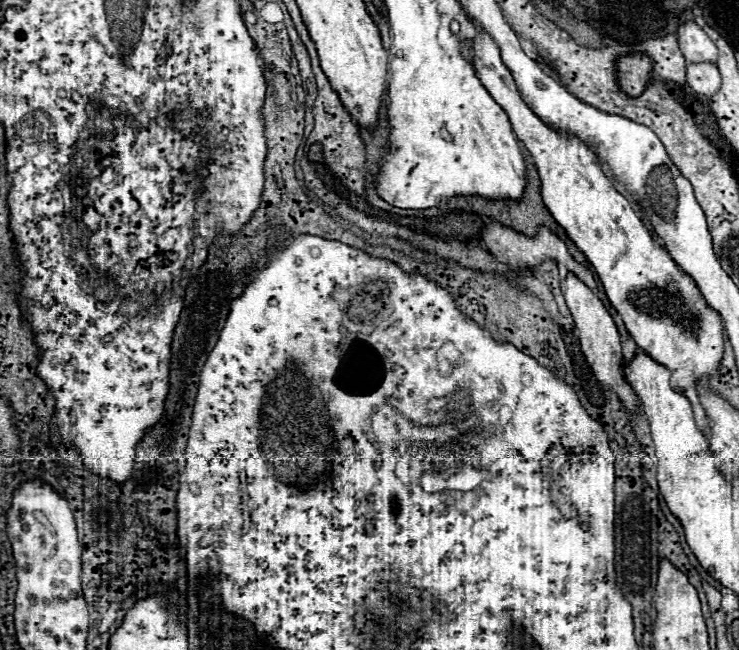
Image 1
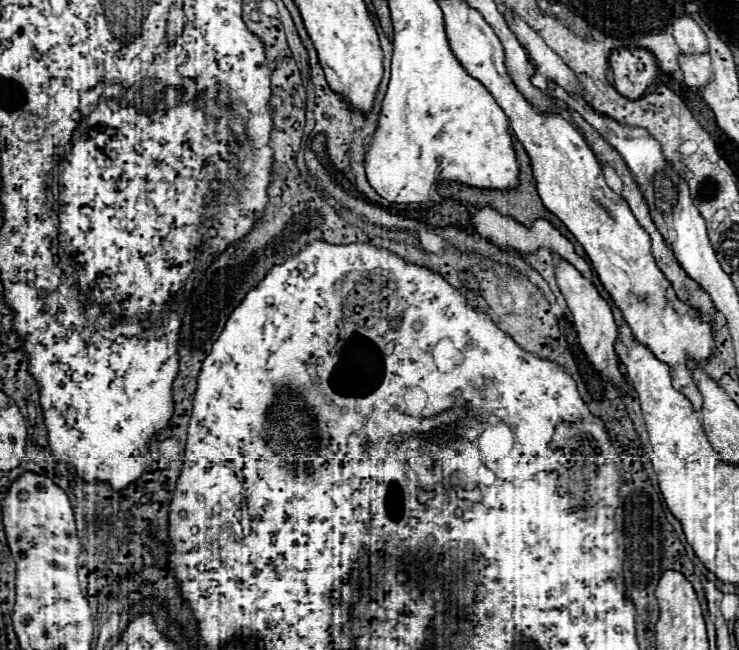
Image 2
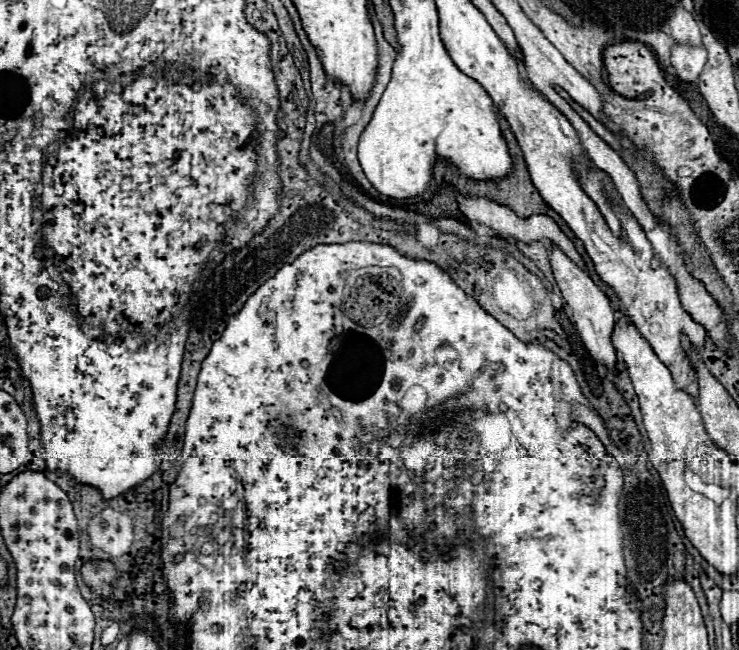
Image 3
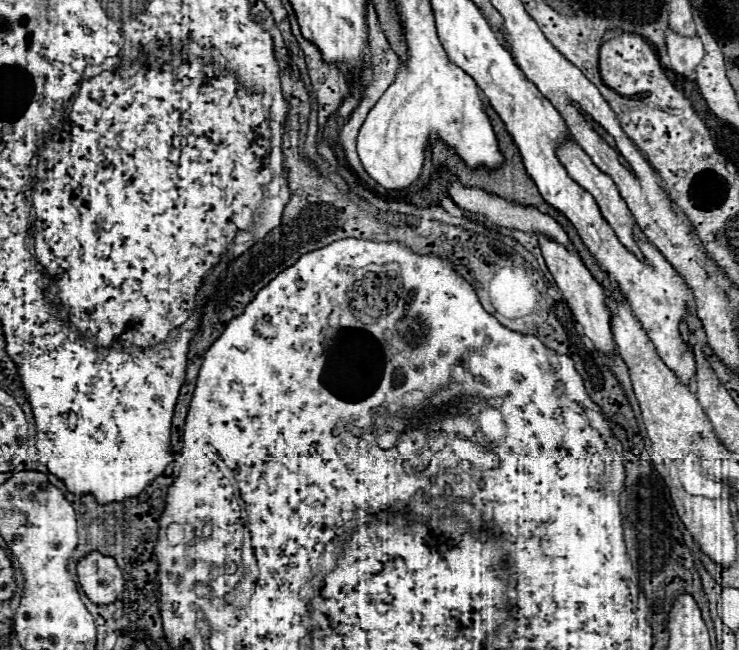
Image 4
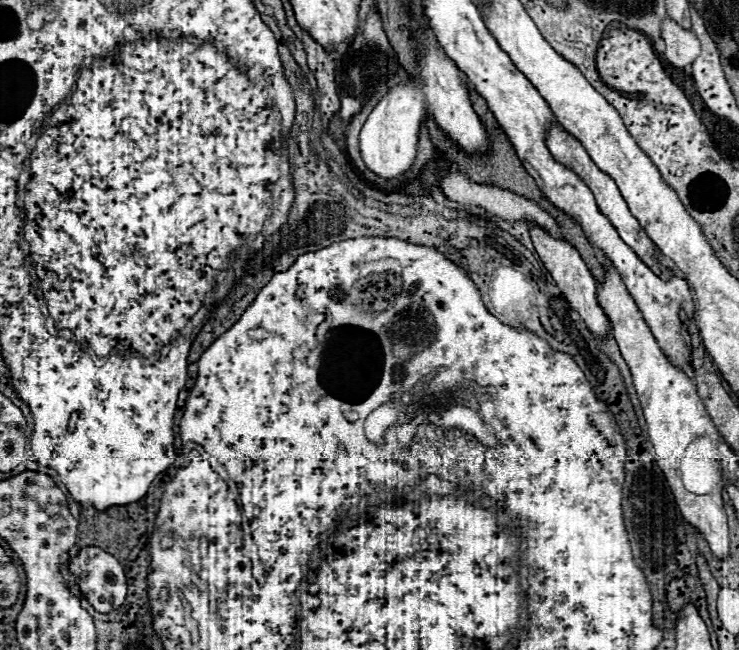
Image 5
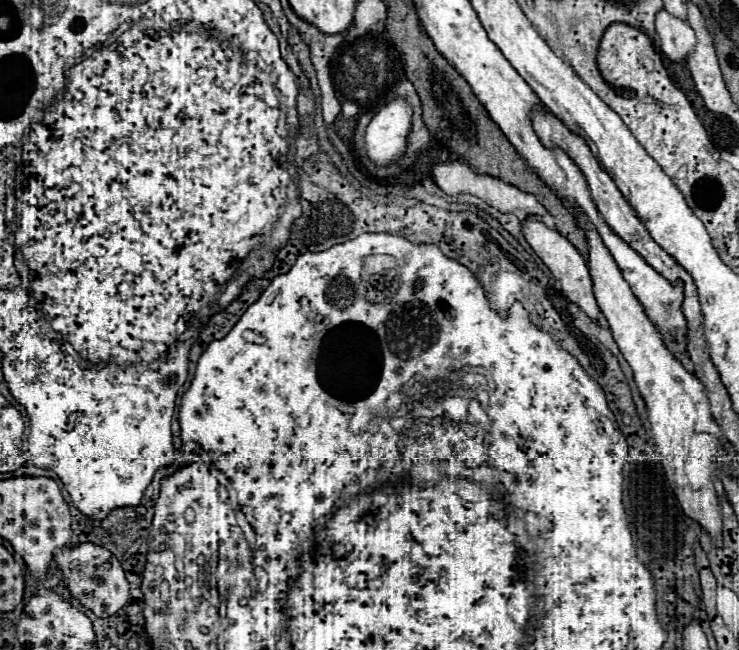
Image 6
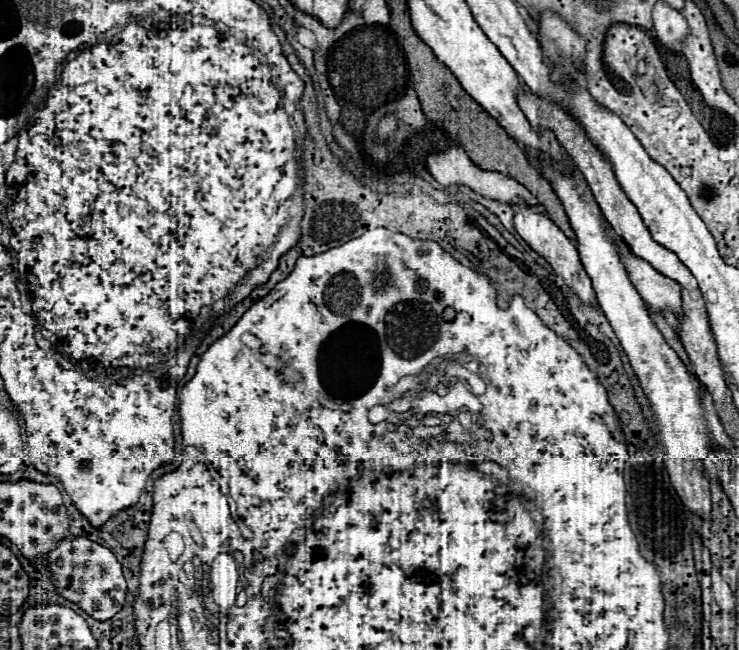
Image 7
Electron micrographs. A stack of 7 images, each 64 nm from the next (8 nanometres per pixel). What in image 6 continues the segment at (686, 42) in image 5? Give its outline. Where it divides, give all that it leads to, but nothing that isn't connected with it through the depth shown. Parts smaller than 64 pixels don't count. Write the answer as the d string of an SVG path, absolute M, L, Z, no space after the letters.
M666 10L656 14L656 32L662 40L662 52L672 62L686 62L690 52L694 52L694 30L680 18L668 14Z

